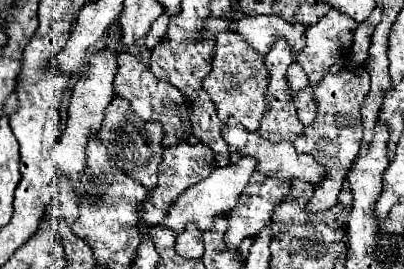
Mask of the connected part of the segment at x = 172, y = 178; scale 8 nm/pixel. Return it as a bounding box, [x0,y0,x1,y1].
[137,142,215,226]

